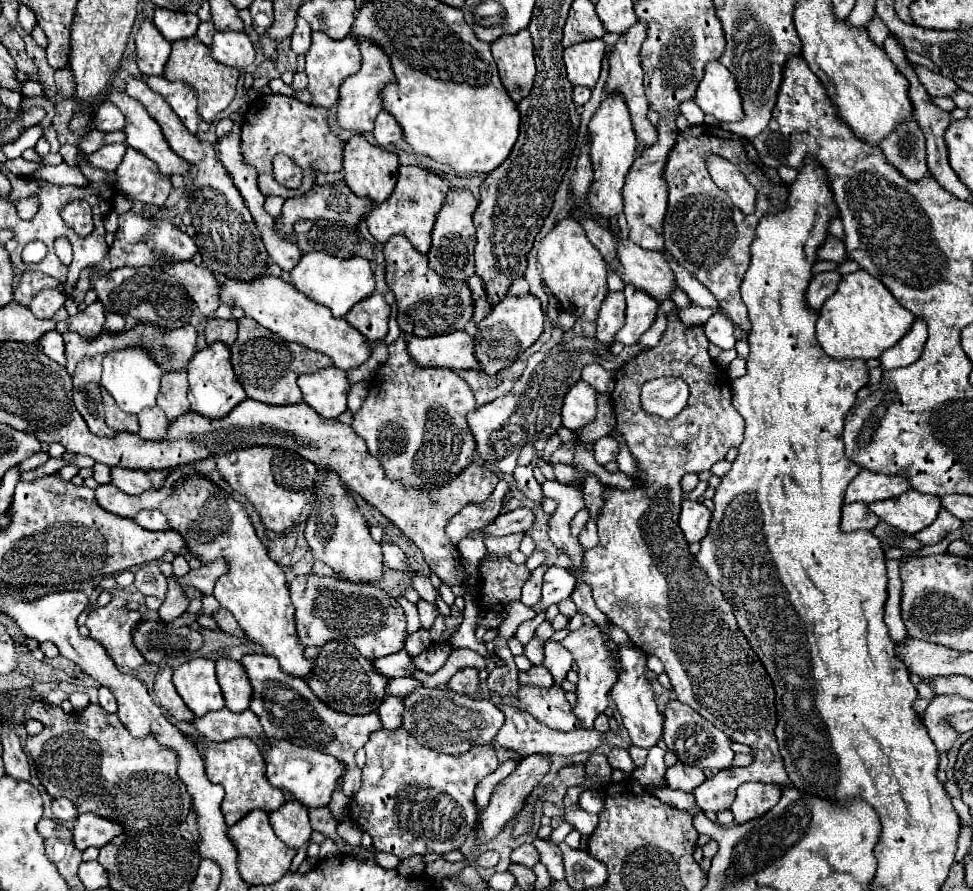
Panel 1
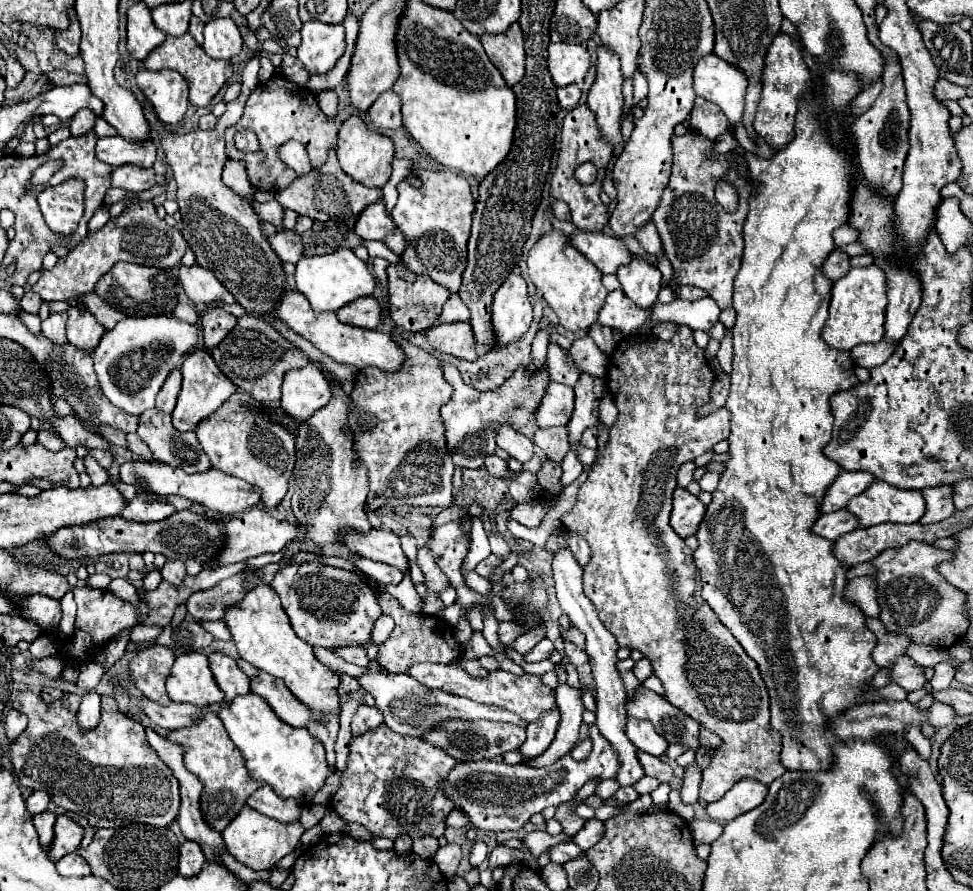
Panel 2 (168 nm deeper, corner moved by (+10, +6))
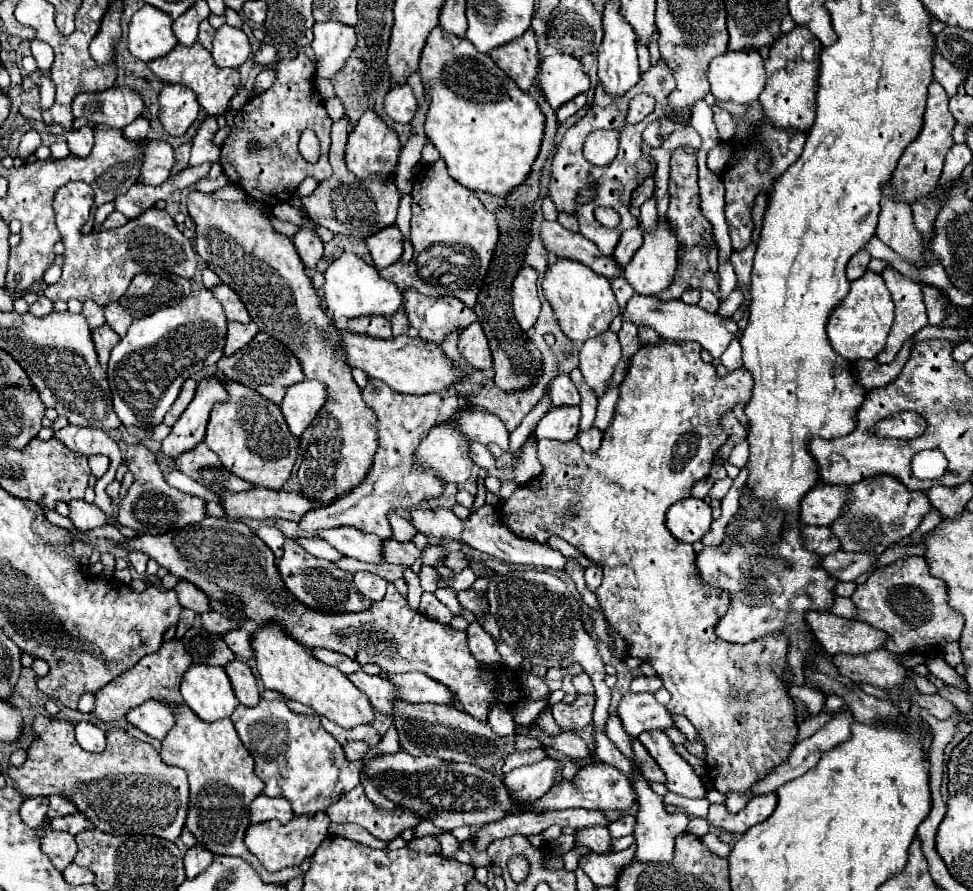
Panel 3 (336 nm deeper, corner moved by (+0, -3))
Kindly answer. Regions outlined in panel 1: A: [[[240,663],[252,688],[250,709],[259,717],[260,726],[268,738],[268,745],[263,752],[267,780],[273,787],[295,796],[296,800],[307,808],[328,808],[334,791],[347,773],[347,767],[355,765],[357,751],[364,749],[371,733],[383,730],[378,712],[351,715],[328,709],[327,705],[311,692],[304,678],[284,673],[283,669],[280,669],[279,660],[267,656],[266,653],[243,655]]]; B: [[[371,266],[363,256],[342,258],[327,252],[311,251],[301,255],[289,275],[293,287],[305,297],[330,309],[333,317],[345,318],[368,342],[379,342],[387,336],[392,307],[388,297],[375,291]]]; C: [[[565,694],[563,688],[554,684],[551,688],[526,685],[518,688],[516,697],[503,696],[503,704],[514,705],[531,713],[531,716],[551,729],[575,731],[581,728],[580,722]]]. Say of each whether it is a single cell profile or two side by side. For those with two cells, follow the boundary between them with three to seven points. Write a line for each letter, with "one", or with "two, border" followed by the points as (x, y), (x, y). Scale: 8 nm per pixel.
A: two, border (268, 740), (289, 740), (298, 746), (310, 746), (320, 752), (339, 758), (347, 766)
B: two, border (375, 292), (373, 291), (360, 300), (344, 317)
C: one

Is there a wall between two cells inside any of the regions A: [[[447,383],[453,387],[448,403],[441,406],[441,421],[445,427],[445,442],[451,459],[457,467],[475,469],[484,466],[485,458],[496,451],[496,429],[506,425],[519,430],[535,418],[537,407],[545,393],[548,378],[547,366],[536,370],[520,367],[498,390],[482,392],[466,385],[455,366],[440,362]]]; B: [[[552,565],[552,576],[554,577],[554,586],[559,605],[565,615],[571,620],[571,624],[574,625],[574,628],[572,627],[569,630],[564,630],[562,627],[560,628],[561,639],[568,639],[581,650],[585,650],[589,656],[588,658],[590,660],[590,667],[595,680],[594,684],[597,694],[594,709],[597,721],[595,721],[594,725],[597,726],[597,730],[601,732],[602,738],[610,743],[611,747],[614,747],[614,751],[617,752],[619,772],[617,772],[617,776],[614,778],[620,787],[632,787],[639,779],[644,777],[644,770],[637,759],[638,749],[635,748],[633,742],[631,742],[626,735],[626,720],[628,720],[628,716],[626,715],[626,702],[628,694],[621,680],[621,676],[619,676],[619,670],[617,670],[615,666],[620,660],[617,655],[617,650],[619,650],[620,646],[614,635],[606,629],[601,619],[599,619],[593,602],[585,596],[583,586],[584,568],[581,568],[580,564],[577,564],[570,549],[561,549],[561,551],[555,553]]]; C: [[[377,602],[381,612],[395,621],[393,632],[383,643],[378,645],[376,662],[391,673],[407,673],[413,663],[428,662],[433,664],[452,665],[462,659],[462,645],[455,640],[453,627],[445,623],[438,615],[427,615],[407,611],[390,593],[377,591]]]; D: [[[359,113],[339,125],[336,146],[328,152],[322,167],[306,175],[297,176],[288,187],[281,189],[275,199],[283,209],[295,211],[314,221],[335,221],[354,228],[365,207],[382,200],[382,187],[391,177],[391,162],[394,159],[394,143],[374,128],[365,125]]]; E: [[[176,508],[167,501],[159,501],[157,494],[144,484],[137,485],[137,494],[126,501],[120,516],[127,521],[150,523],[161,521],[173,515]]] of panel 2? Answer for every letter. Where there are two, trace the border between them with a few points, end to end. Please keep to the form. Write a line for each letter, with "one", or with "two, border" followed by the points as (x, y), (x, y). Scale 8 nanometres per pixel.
A: one
B: two, border (574, 627), (583, 635), (586, 650)
C: one
D: two, border (333, 148), (338, 165), (344, 172), (357, 182), (381, 188)
E: one

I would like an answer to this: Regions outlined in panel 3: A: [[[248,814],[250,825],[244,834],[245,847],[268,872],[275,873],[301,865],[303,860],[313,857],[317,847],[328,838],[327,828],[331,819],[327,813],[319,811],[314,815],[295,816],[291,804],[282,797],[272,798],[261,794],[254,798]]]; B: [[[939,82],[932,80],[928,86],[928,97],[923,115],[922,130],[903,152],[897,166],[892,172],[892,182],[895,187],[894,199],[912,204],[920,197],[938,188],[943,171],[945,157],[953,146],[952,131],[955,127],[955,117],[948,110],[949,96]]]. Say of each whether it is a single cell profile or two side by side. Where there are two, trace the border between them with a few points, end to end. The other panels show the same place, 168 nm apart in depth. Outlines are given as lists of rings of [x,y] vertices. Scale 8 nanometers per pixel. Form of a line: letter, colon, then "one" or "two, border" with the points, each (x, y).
A: two, border (295, 817), (283, 824), (276, 819), (250, 824)
B: one

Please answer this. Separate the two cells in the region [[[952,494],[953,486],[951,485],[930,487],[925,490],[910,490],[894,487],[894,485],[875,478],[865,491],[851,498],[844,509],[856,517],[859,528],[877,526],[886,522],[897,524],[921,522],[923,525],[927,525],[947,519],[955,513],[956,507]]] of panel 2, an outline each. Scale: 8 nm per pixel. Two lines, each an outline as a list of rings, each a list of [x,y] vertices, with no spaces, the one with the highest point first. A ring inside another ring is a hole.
[[[875,478],[873,483],[866,487],[859,495],[851,498],[846,503],[845,510],[856,517],[859,528],[877,526],[881,523],[892,522],[897,524],[912,524],[920,522],[926,511],[925,498],[922,490],[910,490],[894,485],[889,485],[885,481]]]
[[[953,486],[925,488],[925,490],[922,490],[922,494],[926,504],[926,511],[920,520],[923,525],[937,523],[937,521],[947,519],[955,513],[956,507],[952,496]]]

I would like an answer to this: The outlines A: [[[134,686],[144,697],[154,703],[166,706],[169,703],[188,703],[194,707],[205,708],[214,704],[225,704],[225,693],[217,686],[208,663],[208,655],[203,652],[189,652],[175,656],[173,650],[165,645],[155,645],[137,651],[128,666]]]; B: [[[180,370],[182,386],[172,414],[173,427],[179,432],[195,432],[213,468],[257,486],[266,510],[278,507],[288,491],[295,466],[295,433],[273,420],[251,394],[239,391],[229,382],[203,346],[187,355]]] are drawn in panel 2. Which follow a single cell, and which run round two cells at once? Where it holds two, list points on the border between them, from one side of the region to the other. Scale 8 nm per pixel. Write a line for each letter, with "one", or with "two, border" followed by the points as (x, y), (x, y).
A: two, border (176, 657), (165, 679), (165, 690), (172, 701)
B: two, border (238, 390), (212, 413), (205, 416), (196, 425), (195, 431)

